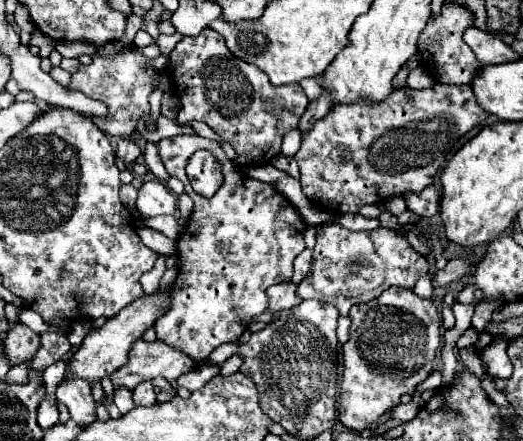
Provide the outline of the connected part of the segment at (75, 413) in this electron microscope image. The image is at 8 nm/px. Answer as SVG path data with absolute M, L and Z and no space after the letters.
M67 377L59 387L57 387L57 399L59 403L67 405L71 419L77 421L77 425L91 425L95 417L95 401L91 395L91 387L87 381L77 379L77 377Z

